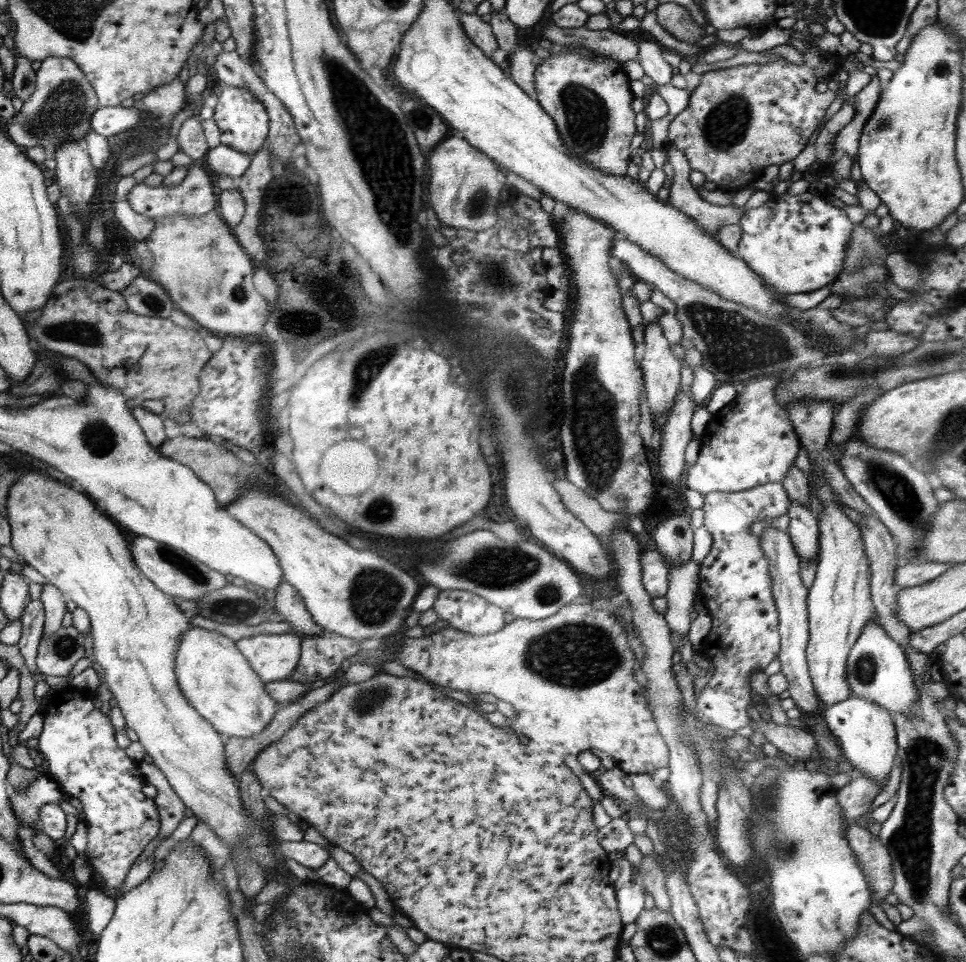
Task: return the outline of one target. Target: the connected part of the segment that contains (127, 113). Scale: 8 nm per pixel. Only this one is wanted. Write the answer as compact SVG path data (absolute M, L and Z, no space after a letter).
M116 105L100 107L91 118L92 131L102 136L114 136L132 130L140 124L140 110Z

